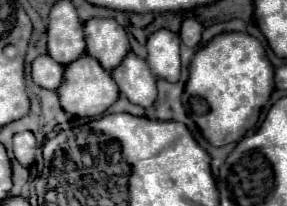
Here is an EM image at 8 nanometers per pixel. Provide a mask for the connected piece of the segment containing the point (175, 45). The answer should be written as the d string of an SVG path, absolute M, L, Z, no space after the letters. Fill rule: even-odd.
M162 28L154 32L148 42L148 66L156 78L176 82L180 76L180 38L178 34Z

